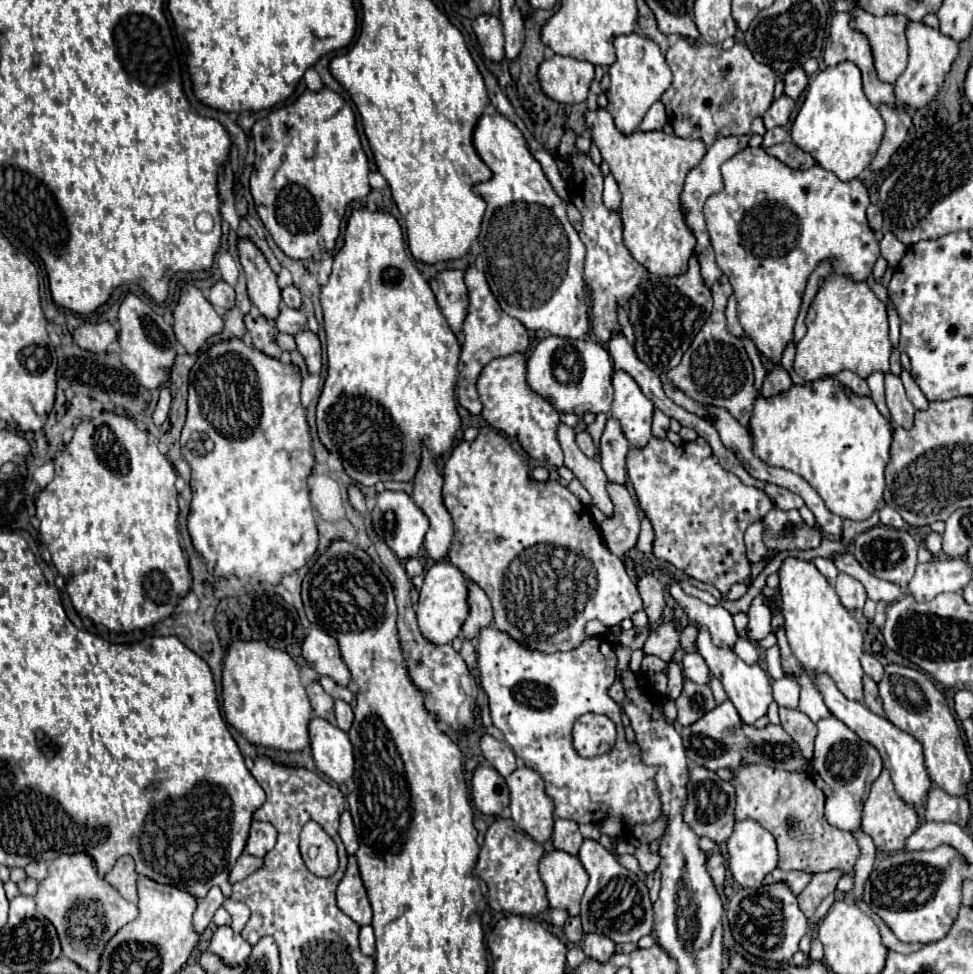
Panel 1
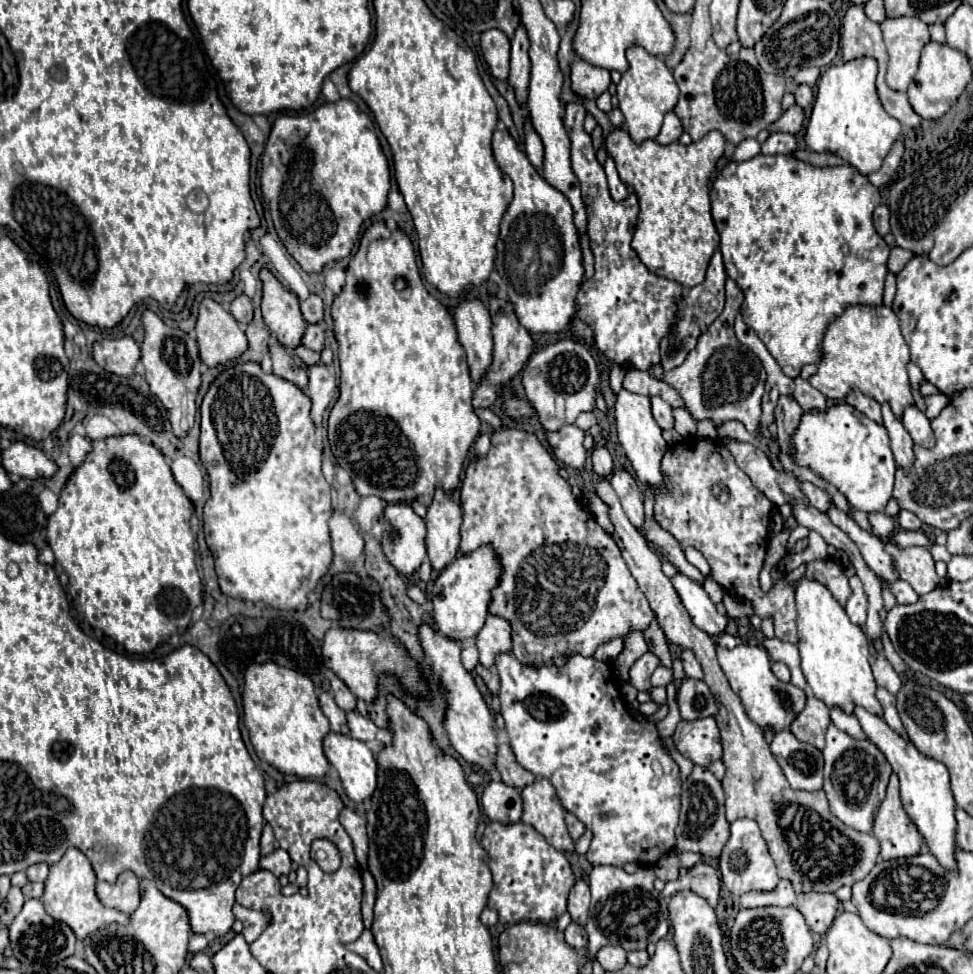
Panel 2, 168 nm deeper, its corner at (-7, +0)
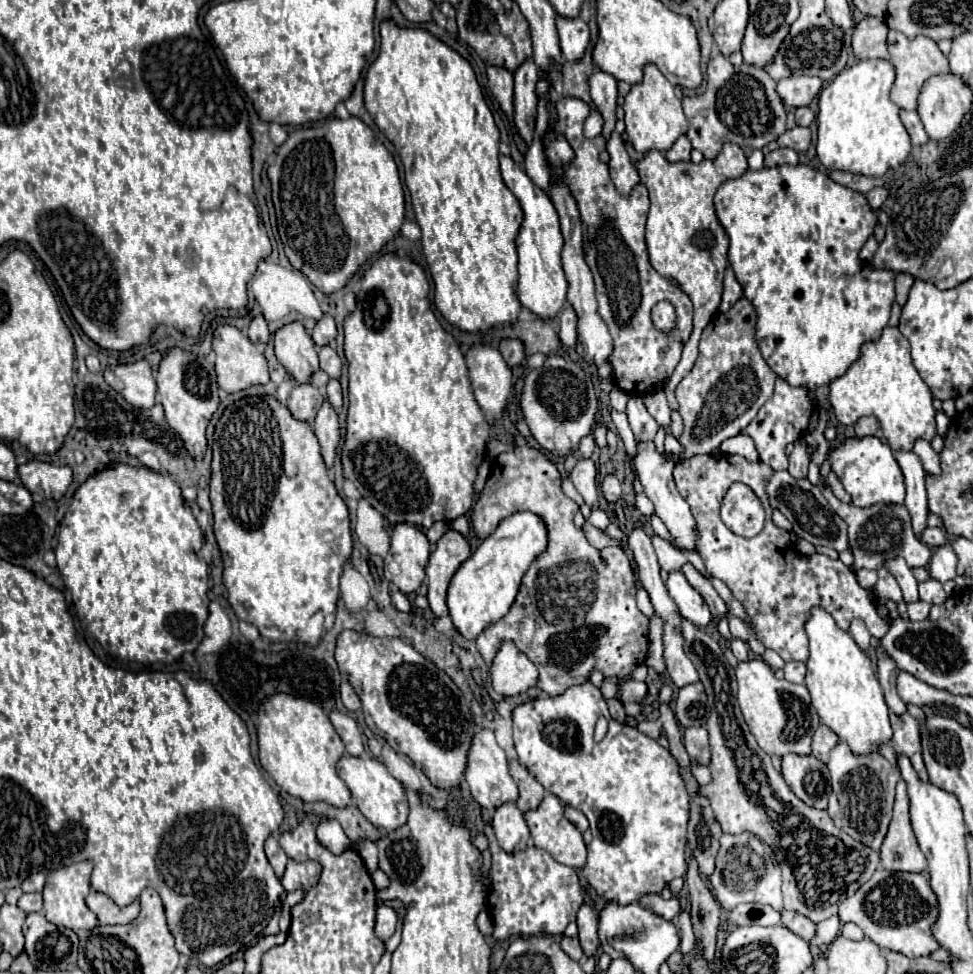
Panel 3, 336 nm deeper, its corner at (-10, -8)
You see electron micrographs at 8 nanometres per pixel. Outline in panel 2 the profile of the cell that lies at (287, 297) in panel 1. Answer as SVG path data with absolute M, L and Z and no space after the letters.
M310 294L308 300L302 300L300 302L300 308L302 308L302 316L306 318L306 322L320 322L324 312L322 312L322 298L316 296L316 294Z

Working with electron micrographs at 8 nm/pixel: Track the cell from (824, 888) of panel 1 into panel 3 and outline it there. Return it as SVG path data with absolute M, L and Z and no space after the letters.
M787 910L781 912L781 926L785 926L791 932L795 932L803 940L813 938L813 934L817 930L817 924L813 924L811 920L807 920L805 916L801 916L797 912L787 912Z

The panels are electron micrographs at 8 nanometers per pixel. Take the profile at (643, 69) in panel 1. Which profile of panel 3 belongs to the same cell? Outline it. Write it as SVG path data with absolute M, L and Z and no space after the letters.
M653 64L645 68L643 82L631 86L631 92L625 98L623 110L625 110L625 126L627 126L629 142L637 152L643 152L643 154L649 150L659 150L665 154L679 136L687 134L687 128L689 128L681 108L681 98L677 96L675 86Z

